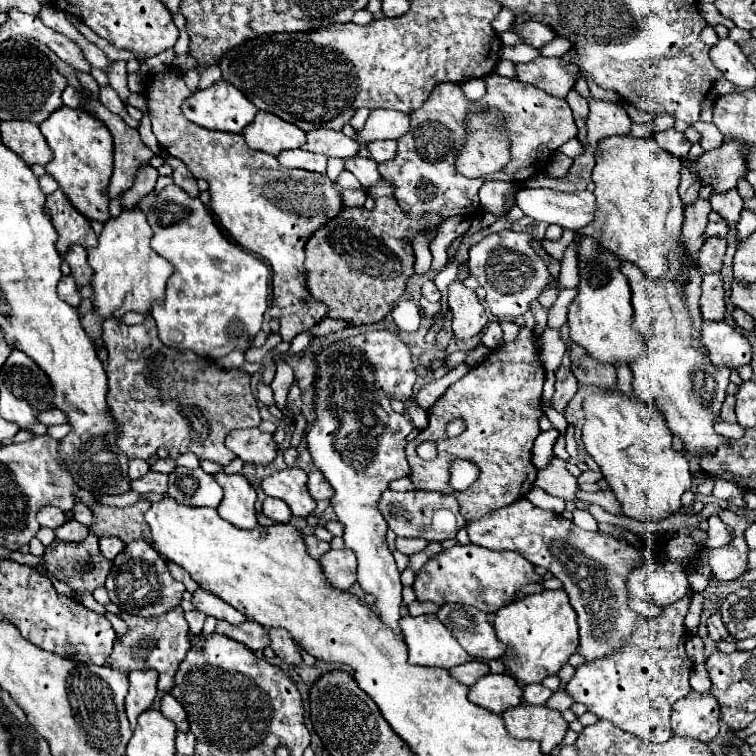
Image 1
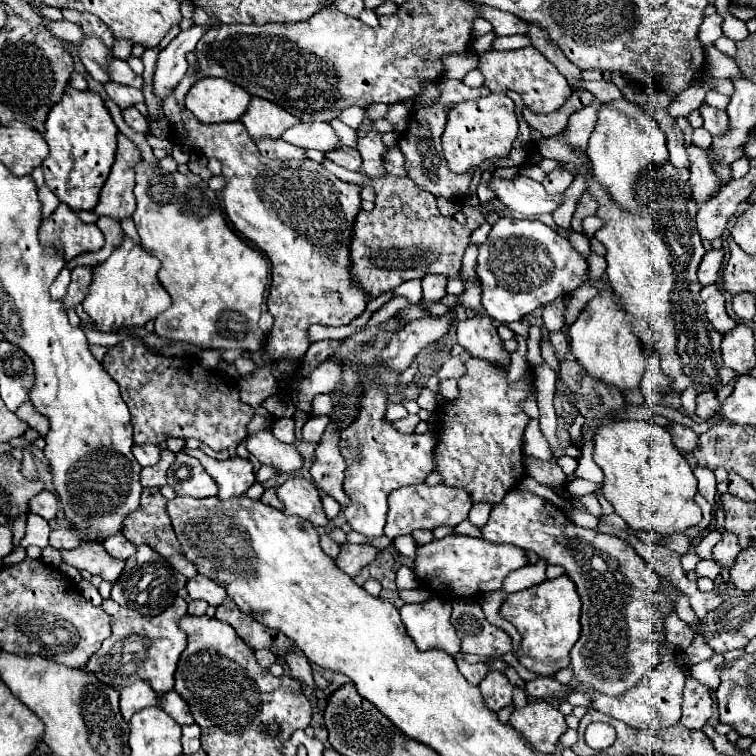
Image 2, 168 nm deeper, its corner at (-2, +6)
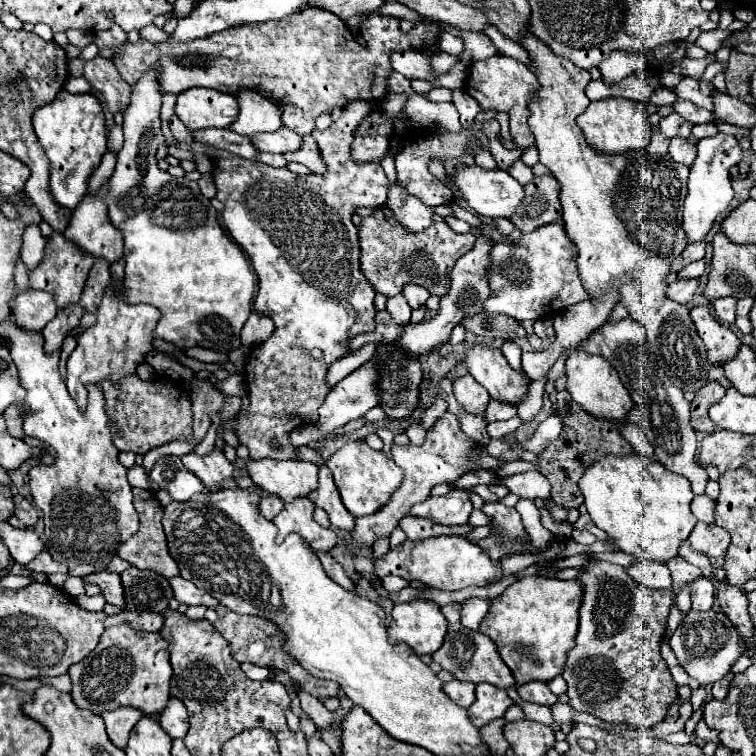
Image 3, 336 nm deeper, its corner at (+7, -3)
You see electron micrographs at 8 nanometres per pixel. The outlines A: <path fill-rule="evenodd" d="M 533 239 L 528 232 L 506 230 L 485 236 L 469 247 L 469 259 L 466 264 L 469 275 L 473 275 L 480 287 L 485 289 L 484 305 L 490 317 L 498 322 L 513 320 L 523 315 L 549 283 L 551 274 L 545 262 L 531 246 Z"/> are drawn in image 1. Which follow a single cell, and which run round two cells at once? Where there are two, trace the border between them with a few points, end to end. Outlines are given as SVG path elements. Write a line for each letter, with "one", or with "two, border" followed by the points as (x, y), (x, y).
A: one

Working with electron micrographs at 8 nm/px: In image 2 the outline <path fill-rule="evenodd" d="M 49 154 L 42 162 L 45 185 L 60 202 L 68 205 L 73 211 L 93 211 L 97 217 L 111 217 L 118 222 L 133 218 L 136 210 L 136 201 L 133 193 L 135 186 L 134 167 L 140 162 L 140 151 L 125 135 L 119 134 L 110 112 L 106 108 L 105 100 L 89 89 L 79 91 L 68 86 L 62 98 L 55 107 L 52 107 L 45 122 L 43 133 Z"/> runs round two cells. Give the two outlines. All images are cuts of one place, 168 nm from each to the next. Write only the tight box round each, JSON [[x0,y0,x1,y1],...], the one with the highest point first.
[[41,86,118,212],[93,134,140,222]]

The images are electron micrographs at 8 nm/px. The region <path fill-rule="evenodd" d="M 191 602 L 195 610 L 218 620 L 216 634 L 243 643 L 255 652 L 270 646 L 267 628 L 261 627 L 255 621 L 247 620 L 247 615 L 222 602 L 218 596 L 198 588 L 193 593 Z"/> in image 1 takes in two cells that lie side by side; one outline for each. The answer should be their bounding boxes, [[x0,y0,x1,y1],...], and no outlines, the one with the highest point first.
[[191,588,247,626],[215,620,270,652]]

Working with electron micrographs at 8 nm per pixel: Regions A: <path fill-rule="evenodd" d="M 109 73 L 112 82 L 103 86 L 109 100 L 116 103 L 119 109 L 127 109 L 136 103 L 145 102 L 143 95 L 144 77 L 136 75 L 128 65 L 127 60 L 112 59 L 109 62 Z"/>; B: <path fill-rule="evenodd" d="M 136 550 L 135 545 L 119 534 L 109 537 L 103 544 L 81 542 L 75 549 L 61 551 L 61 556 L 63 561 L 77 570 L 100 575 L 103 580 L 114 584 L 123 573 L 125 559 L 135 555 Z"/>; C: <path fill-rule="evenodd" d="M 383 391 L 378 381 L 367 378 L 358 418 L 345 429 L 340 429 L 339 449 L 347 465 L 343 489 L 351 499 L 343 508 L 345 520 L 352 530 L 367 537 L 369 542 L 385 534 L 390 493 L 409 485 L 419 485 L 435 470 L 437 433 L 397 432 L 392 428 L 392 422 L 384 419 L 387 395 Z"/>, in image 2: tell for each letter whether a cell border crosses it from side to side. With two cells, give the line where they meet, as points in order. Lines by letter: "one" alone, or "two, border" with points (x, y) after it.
A: two, border (112, 82), (117, 81), (142, 90)
B: two, border (103, 544), (102, 547), (111, 556), (124, 560)
C: one

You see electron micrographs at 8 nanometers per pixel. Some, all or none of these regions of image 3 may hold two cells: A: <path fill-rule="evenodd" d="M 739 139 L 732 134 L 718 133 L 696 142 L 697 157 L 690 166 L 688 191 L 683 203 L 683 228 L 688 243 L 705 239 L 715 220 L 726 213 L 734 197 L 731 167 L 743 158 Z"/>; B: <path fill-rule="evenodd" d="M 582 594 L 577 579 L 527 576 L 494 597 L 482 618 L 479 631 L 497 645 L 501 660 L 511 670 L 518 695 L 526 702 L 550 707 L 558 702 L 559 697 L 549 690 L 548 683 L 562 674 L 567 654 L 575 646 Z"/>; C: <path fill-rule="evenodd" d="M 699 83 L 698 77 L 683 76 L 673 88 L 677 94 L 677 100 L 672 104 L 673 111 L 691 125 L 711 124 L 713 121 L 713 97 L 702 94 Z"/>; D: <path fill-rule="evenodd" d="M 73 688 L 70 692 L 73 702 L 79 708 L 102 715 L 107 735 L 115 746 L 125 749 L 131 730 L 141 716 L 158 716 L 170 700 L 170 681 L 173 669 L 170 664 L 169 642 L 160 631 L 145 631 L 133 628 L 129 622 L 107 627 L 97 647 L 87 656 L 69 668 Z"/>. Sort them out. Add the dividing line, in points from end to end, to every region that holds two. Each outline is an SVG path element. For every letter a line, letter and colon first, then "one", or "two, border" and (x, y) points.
A: one
B: two, border (547, 683), (534, 680), (516, 686)
C: two, border (677, 97), (688, 99), (711, 112)
D: two, border (144, 714), (138, 708), (130, 705), (121, 705), (102, 715)

